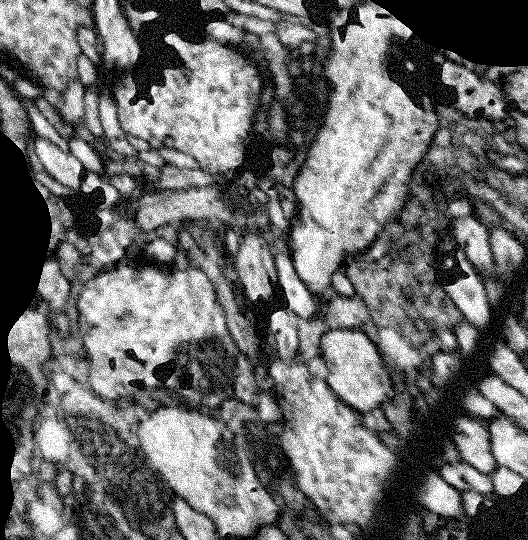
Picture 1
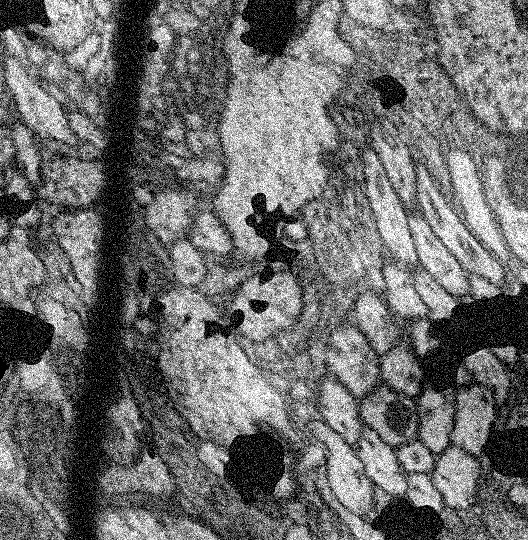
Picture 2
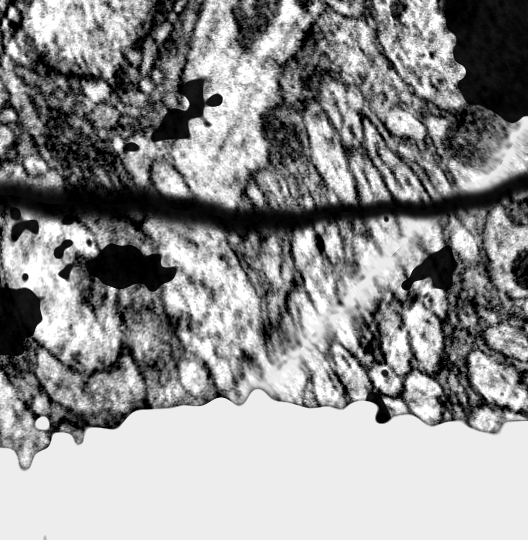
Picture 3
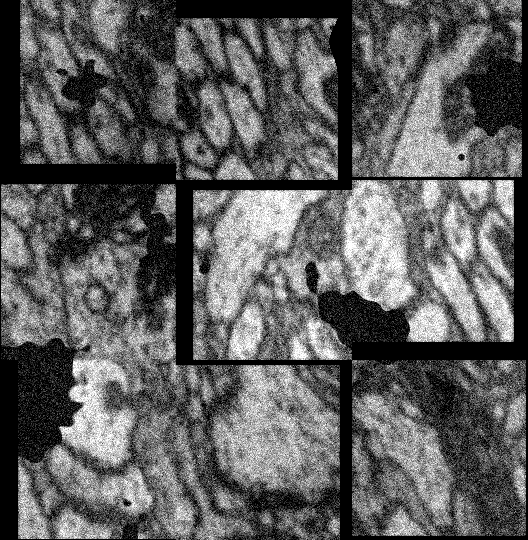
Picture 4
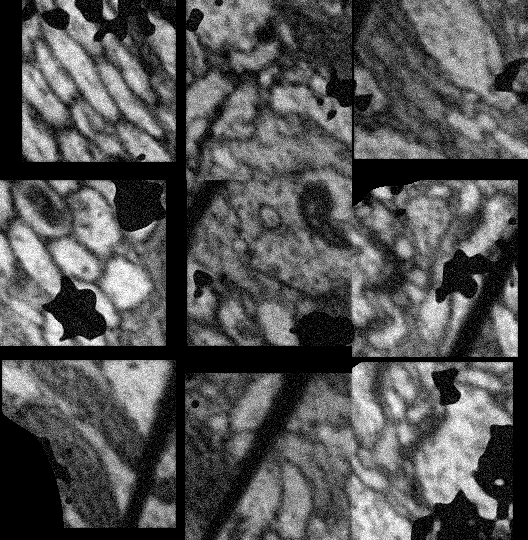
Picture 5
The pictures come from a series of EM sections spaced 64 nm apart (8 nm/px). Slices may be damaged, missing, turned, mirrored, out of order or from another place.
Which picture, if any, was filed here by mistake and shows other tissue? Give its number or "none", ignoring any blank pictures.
none

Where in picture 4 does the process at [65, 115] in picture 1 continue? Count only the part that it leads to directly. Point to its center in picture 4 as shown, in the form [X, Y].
[195, 410]

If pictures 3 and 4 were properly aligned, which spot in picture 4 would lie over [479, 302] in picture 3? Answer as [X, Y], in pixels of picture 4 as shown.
[304, 121]

